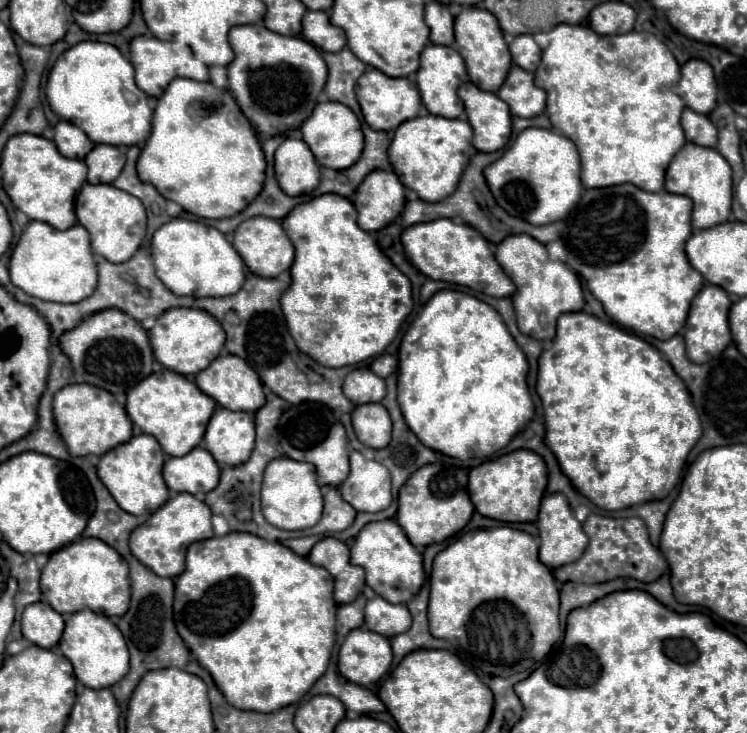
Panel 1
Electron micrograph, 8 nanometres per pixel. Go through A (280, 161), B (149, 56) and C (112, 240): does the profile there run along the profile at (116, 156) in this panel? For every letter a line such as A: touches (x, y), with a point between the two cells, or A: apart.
A: apart
B: apart
C: touches (99, 183)

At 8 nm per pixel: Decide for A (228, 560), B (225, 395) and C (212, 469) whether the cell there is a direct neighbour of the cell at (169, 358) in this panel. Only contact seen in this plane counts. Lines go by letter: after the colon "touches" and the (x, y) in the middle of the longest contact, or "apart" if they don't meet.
A: apart
B: touches (208, 365)
C: apart

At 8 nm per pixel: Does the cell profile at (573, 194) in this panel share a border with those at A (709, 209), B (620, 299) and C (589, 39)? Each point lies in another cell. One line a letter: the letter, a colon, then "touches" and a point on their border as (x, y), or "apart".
A: apart
B: touches (576, 205)
C: touches (576, 150)

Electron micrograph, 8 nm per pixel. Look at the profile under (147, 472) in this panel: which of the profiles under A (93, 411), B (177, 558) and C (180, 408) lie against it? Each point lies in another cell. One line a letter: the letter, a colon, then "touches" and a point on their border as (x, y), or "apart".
A: touches (115, 447)
B: touches (157, 508)
C: touches (157, 441)

